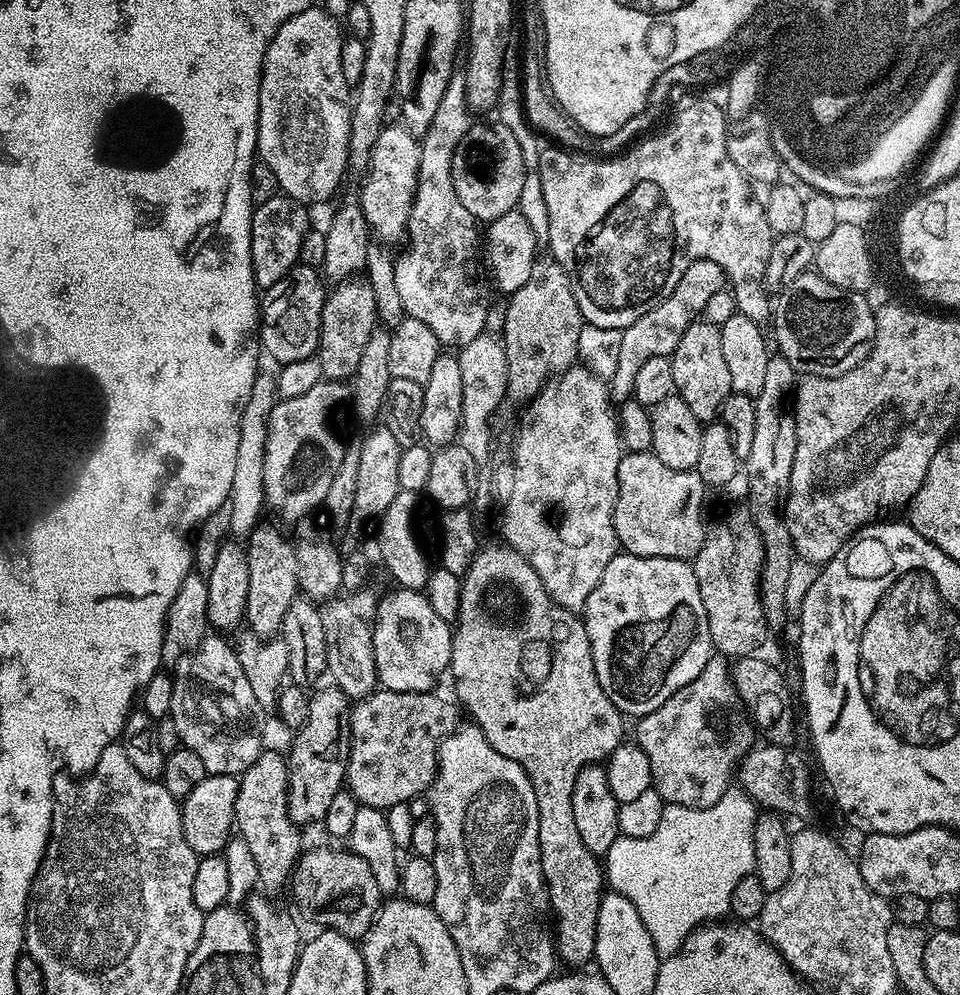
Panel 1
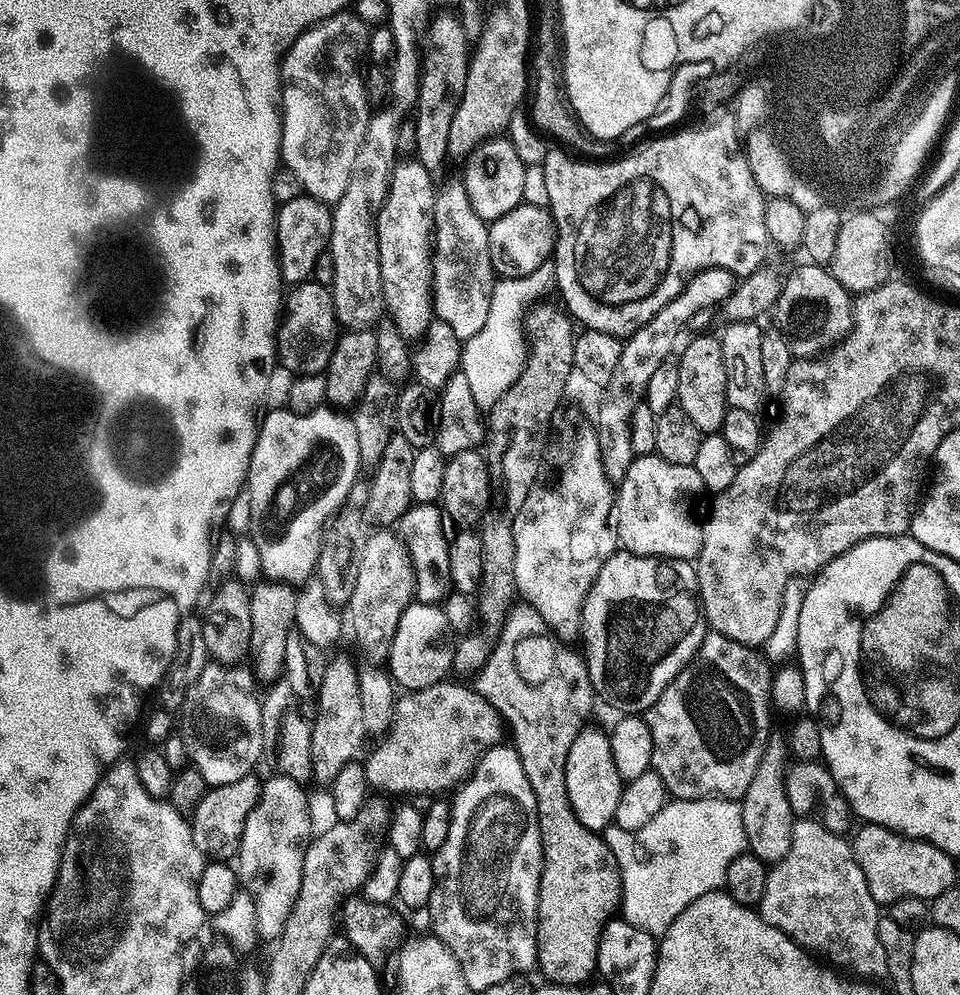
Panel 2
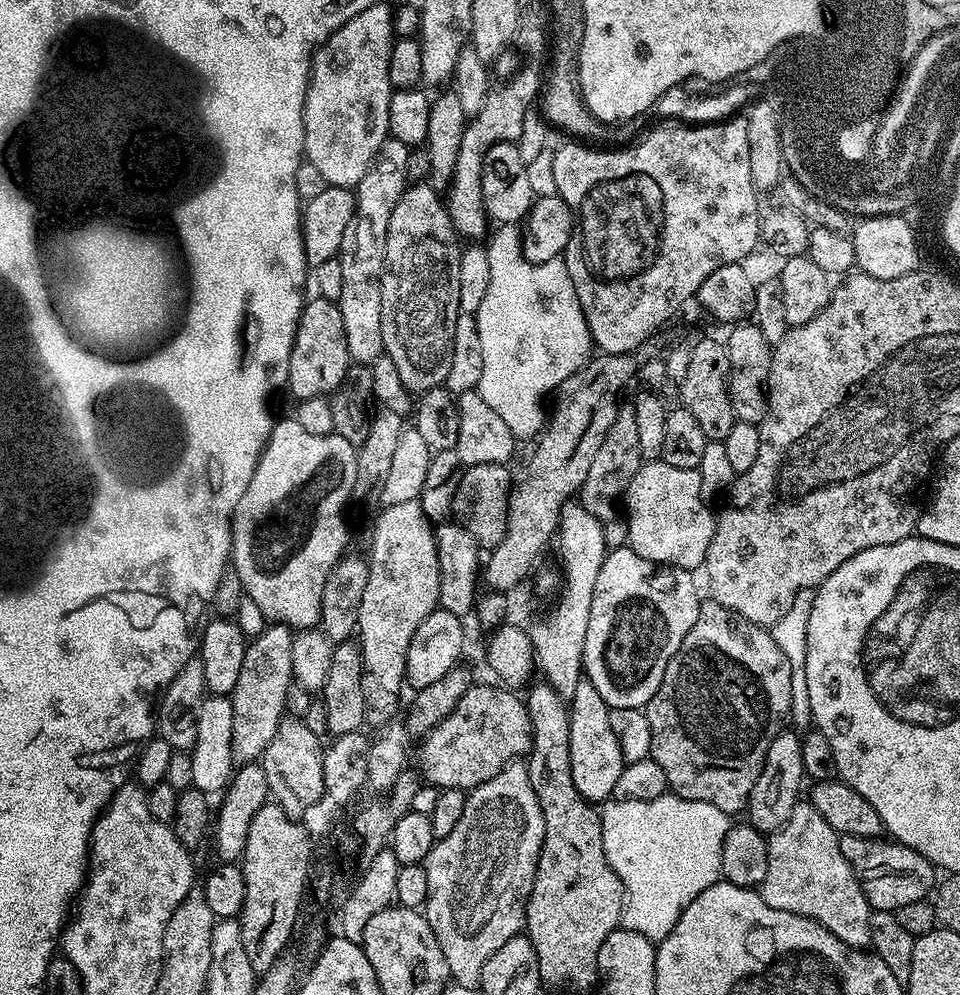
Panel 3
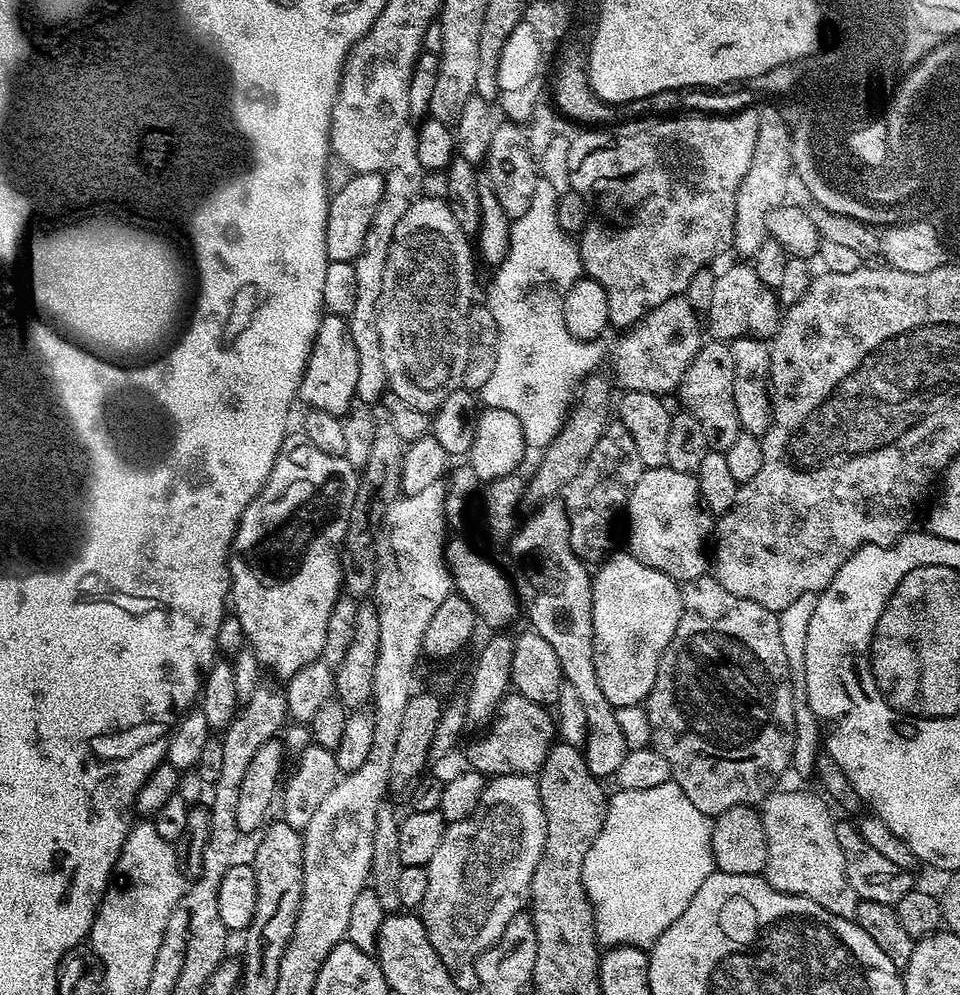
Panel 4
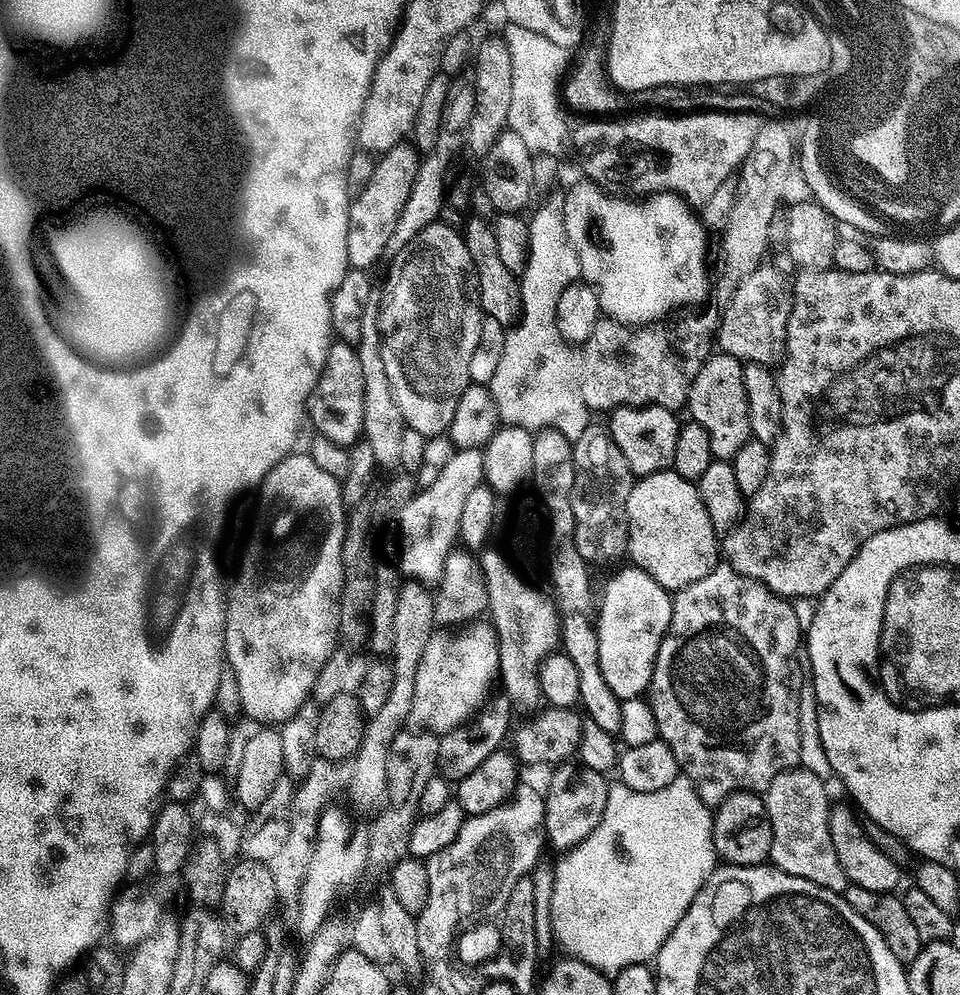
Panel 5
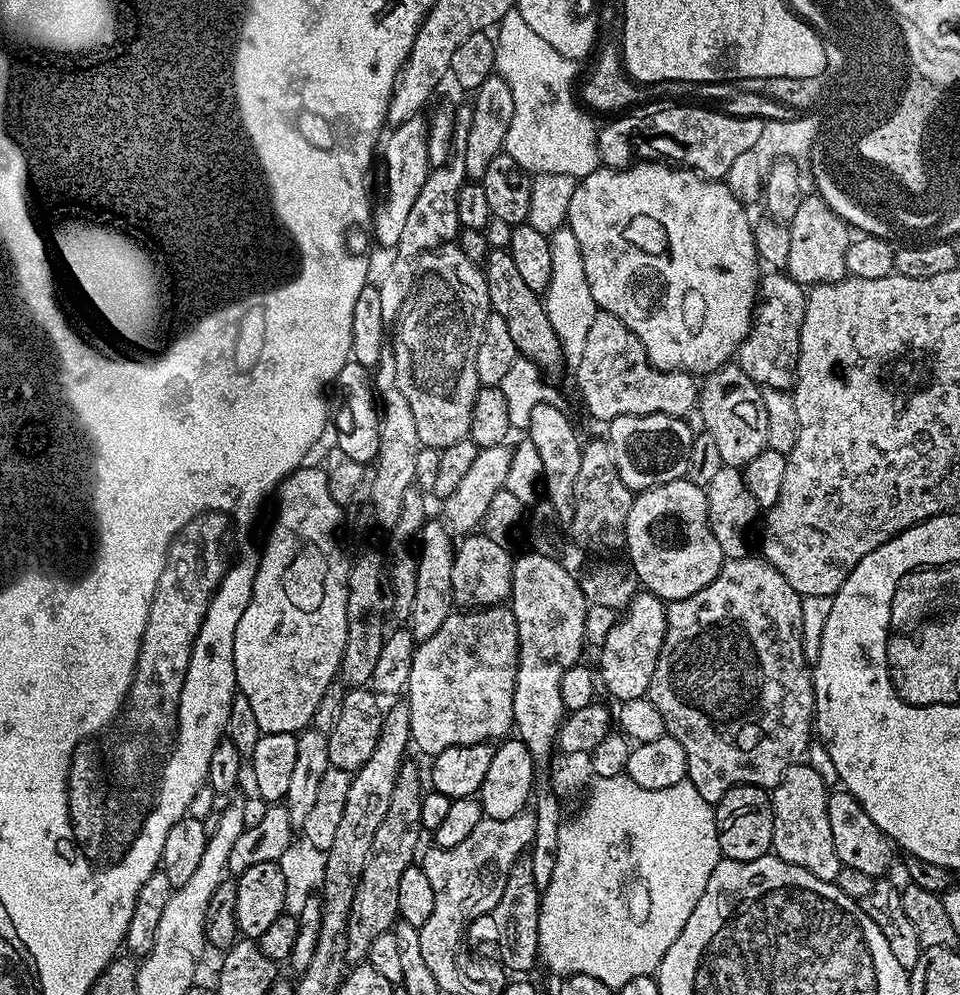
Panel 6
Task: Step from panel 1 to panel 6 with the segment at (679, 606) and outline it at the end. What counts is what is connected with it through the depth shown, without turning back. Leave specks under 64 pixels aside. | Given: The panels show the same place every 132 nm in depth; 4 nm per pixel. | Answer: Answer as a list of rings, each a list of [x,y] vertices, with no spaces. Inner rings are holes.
[[[637,591],[634,597],[627,601],[624,617],[604,636],[604,645],[600,648],[600,668],[598,680],[616,702],[633,700],[639,696],[648,695],[650,678],[654,678],[654,666],[658,666],[658,654],[662,650],[662,638],[666,634],[666,614],[668,609],[665,601],[660,600],[653,592]]]

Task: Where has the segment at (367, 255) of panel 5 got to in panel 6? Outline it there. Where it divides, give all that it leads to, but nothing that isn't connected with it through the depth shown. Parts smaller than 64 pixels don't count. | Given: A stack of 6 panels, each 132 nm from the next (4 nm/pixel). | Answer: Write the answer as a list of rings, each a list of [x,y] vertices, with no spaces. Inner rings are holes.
[[[423,115],[410,118],[406,122],[395,125],[387,133],[382,144],[382,162],[388,171],[388,204],[376,204],[372,218],[371,231],[374,240],[388,250],[395,249],[402,238],[402,229],[406,227],[406,218],[410,214],[422,186],[426,186],[426,178],[430,171],[428,162],[428,123]],[[389,135],[389,136],[388,136]],[[388,140],[388,141],[387,141]],[[384,152],[384,156],[383,156]],[[376,232],[376,236],[375,236]]]

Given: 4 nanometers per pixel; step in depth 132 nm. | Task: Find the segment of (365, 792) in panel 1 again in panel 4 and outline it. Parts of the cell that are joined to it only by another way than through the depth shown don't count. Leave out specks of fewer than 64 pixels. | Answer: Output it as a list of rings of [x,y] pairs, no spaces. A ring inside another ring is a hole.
[[[508,694],[497,706],[496,713],[492,715],[486,730],[468,749],[464,756],[468,759],[467,767],[473,772],[482,773],[485,778],[497,776],[531,776],[539,773],[540,767],[546,762],[546,754],[550,754],[552,745],[557,739],[556,722],[553,713],[538,702],[530,702],[530,698],[519,694]]]

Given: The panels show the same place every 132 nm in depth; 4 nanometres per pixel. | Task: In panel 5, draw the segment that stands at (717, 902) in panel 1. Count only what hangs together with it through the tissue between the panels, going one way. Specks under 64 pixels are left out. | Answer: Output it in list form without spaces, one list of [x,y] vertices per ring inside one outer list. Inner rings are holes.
[[[683,774],[676,776],[674,782],[670,782],[670,786],[653,792],[630,790],[625,784],[613,783],[608,789],[606,810],[602,814],[598,826],[594,826],[594,830],[578,847],[569,849],[560,858],[561,861],[555,863],[556,877],[554,878],[554,898],[552,899],[552,929],[557,941],[561,945],[563,943],[568,944],[569,950],[572,951],[569,953],[575,959],[586,962],[592,968],[596,968],[599,972],[605,974],[615,974],[621,972],[626,966],[648,964],[655,961],[656,956],[660,953],[660,947],[666,942],[666,938],[674,930],[674,926],[678,926],[682,914],[686,914],[690,902],[694,902],[698,890],[703,888],[704,882],[713,868],[717,867],[718,857],[716,847],[712,841],[712,818],[713,813],[710,811],[709,805],[700,801],[696,791],[692,789],[690,778],[686,778]]]

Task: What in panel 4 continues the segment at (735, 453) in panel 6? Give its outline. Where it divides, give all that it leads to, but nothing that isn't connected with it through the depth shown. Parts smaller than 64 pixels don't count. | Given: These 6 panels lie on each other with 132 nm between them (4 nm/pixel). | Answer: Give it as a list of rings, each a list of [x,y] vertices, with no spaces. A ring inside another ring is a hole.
[[[722,340],[706,342],[698,350],[690,370],[682,378],[678,397],[683,411],[694,414],[695,420],[706,434],[706,442],[713,452],[730,450],[734,438],[740,433],[738,406],[734,406],[734,354],[731,343]]]

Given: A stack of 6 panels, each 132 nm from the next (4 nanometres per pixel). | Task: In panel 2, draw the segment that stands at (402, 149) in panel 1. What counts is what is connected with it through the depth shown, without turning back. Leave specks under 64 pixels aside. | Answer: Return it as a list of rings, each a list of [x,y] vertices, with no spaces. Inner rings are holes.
[[[408,158],[403,162],[397,163],[396,167],[392,169],[392,180],[388,183],[388,193],[382,202],[379,214],[376,216],[376,237],[378,238],[378,258],[380,259],[380,269],[382,270],[384,306],[394,326],[398,328],[408,342],[419,341],[424,333],[428,331],[428,327],[432,325],[434,319],[434,307],[432,304],[432,254],[434,251],[434,202],[436,201],[438,184],[435,184],[432,180],[434,180],[433,173],[428,172],[426,166],[422,166],[414,158]]]

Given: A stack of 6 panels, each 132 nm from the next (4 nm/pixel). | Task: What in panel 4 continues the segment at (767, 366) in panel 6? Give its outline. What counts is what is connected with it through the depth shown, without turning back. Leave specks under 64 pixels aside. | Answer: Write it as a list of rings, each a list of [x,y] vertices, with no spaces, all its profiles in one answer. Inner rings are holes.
[[[747,263],[736,264],[733,268],[728,268],[724,273],[719,273],[716,276],[716,281],[714,282],[714,290],[712,291],[711,297],[706,305],[706,311],[708,311],[708,316],[712,319],[712,332],[710,328],[710,336],[712,340],[722,340],[725,342],[731,342],[742,338],[743,336],[759,336],[761,338],[771,338],[776,335],[776,329],[780,327],[780,318],[782,315],[782,305],[778,299],[777,293],[773,289],[766,286],[766,282],[762,282],[762,278],[758,278],[758,274],[755,269],[749,266]]]

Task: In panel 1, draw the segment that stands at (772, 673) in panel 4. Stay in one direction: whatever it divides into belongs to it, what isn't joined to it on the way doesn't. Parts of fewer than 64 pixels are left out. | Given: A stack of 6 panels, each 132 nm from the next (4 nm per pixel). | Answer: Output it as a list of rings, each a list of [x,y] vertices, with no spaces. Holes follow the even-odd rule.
[[[719,654],[708,659],[706,666],[702,666],[702,674],[698,674],[694,682],[686,682],[686,686],[670,694],[670,698],[666,698],[658,710],[639,717],[635,724],[635,743],[640,745],[646,758],[650,758],[652,787],[664,799],[665,805],[677,804],[687,808],[714,806],[722,794],[730,791],[731,784],[728,783],[731,780],[733,783],[740,757],[754,746],[754,725],[751,719],[746,718],[742,704],[737,699],[729,661]]]

